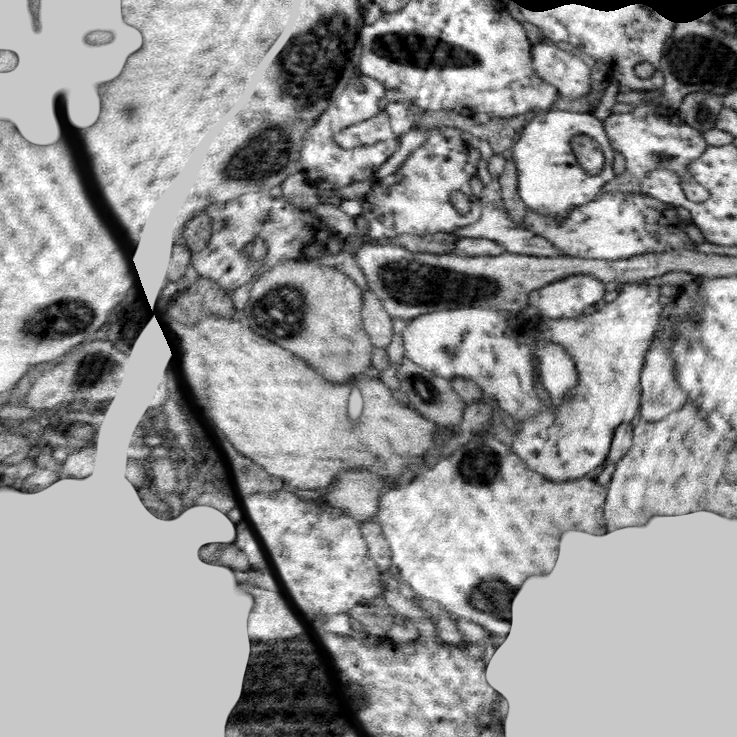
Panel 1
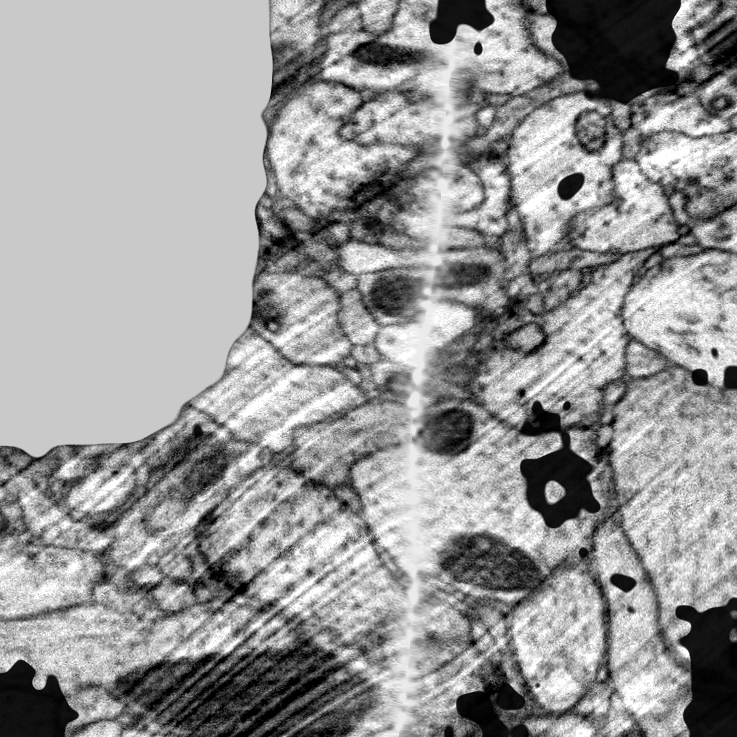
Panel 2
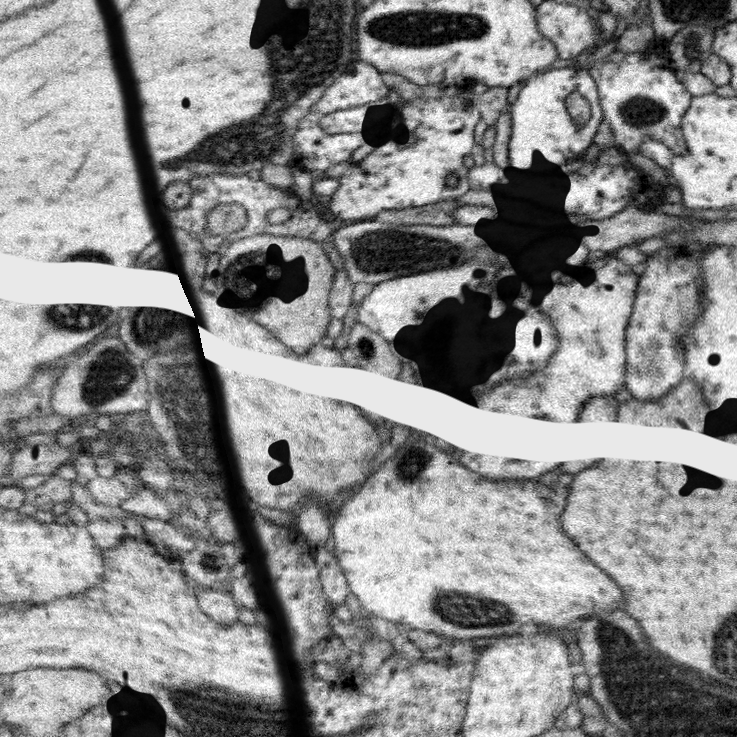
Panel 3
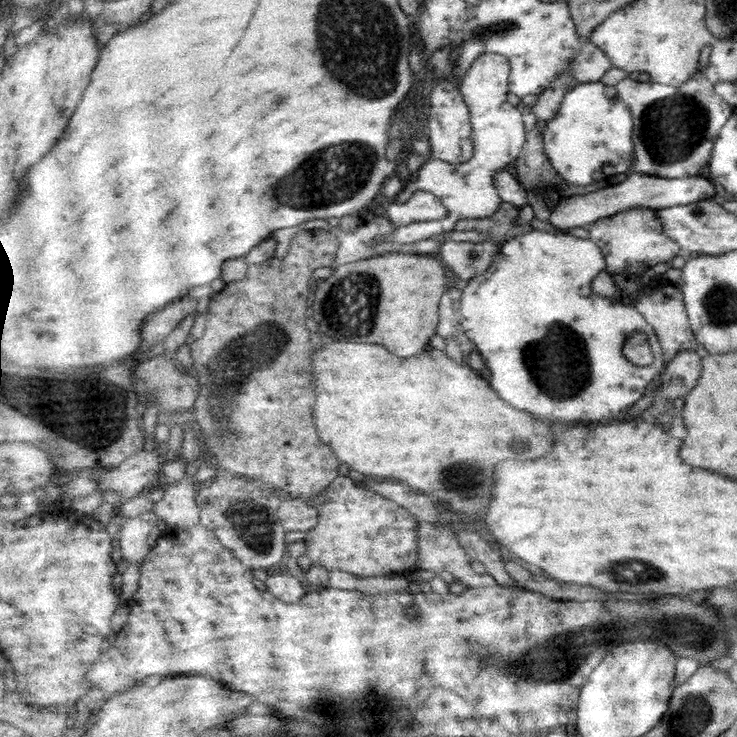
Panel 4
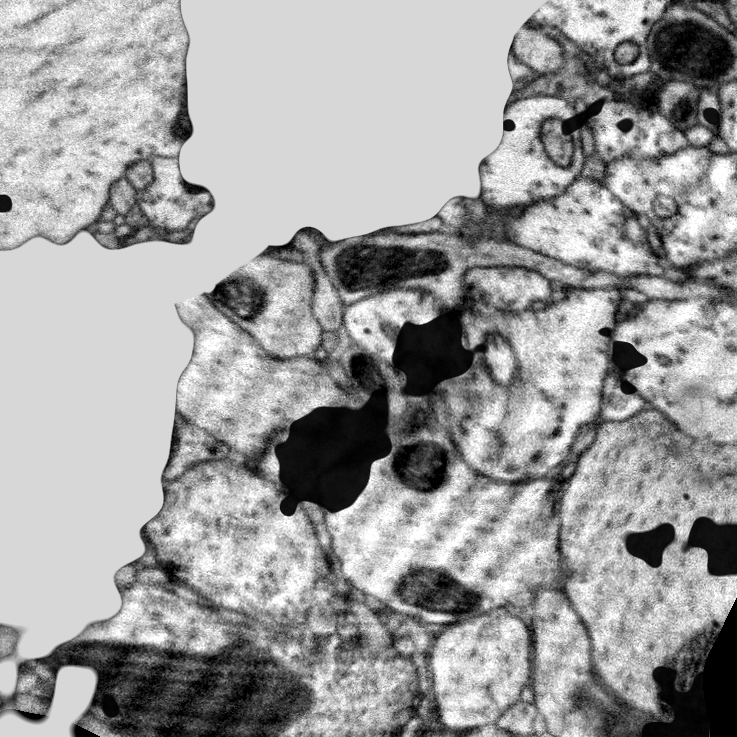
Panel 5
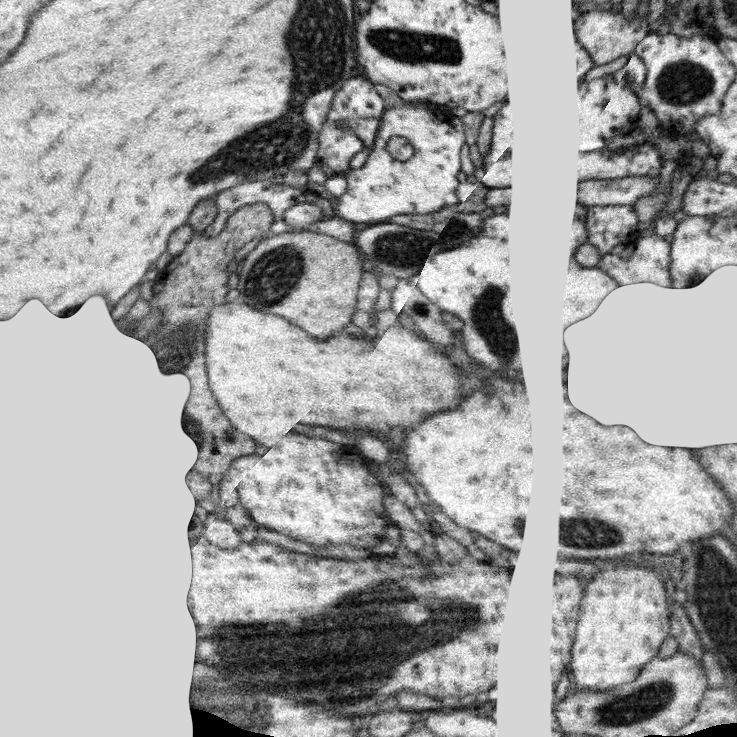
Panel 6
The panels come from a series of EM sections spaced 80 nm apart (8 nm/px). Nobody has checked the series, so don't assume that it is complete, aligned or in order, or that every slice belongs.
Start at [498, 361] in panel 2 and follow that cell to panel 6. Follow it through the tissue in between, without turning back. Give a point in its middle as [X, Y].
[642, 270]

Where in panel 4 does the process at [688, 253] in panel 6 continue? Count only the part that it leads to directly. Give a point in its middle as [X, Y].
[728, 296]

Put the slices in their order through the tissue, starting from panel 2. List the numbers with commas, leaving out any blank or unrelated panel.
2, 5, 1, 3, 6, 4

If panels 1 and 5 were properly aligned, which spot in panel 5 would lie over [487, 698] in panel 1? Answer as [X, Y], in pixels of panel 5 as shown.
[418, 683]

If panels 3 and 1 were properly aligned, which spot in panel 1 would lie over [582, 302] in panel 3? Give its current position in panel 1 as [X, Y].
[604, 332]

